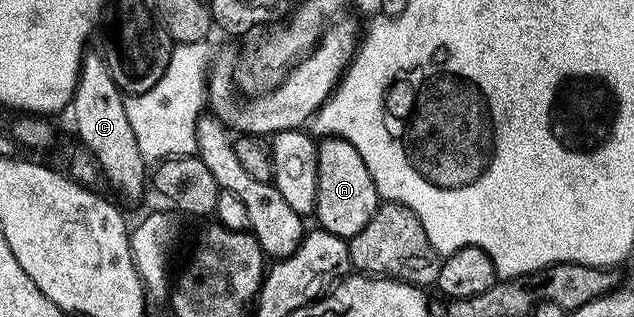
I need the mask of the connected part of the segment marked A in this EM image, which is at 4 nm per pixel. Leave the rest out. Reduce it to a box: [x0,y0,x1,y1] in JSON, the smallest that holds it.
[313,137,380,241]

